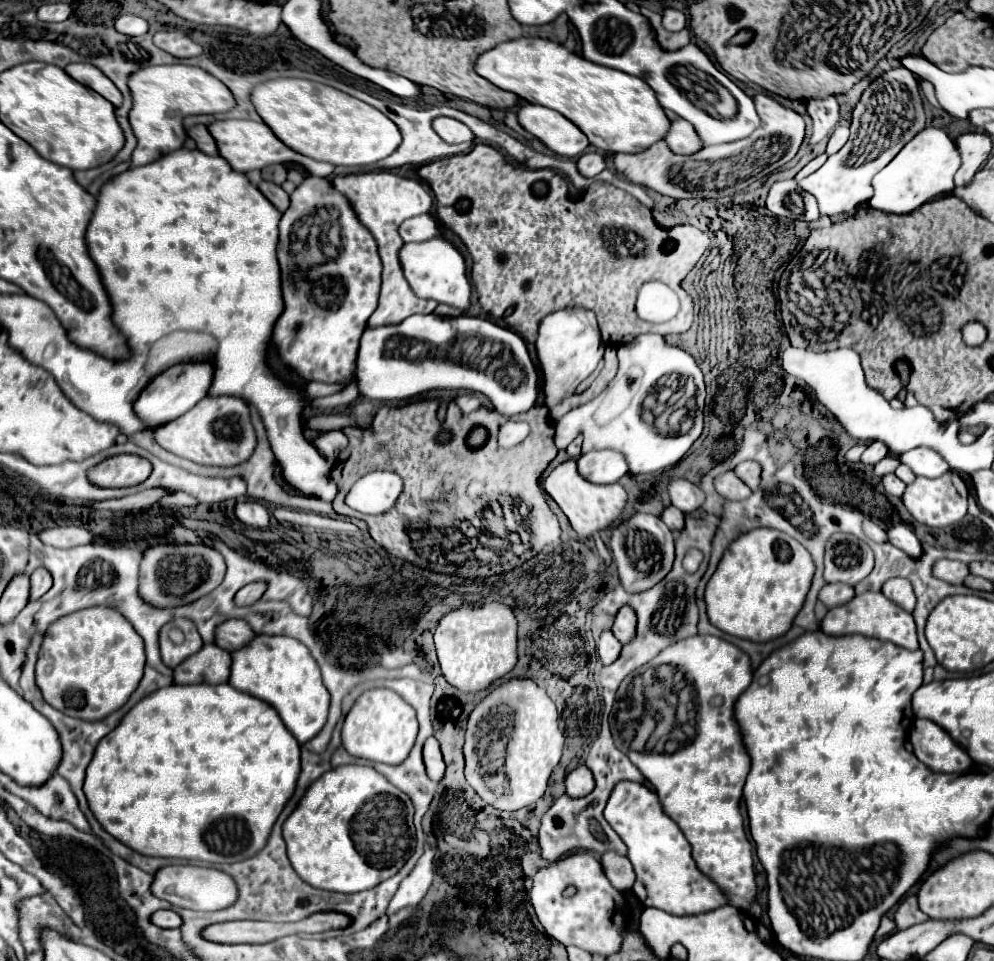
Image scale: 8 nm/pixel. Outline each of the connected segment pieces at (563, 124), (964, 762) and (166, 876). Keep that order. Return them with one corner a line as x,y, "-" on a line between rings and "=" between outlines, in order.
524,104
518,110
518,122
526,132
536,136
546,148
550,148
558,156
580,156
590,144
578,126
566,120
560,112
548,110
544,106
=
916,720
910,730
914,756
932,772
964,772
972,760
946,730
932,720
=
172,864
172,866
160,868
154,874
152,894
162,900
168,900
170,904
174,904
178,908
212,912
212,910
222,910
222,908
228,908
230,904
234,904
238,890
236,890
234,880
220,870
202,868
202,866
188,866
188,864

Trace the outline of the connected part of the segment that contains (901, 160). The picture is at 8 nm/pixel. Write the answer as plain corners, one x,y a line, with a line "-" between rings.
924,128
896,154
896,158
890,164
886,164
874,176
874,196
868,204
876,210
892,214
914,212
924,202
942,194
950,194
954,190
954,174
958,168
960,154
956,144
948,138
948,134
942,128

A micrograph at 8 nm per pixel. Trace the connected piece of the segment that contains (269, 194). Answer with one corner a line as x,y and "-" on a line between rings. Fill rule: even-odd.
262,182
262,184
258,184
258,188
260,188
260,192
276,206
276,210
286,212
286,208
288,208
288,204
290,204
290,196
282,190
282,186
272,184
272,182

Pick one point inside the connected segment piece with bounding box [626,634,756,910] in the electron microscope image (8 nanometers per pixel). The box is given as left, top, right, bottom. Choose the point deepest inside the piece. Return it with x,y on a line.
701,786

